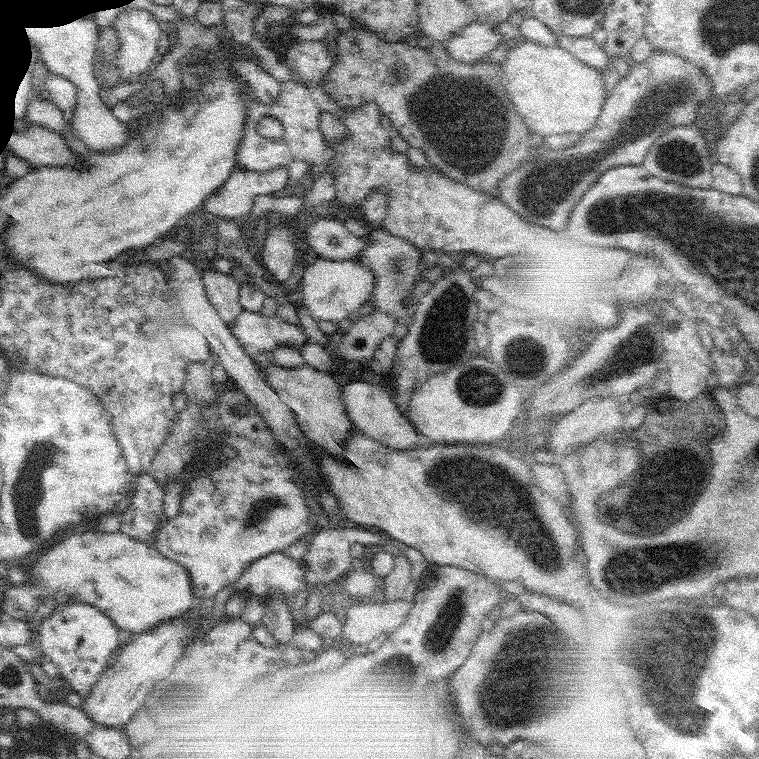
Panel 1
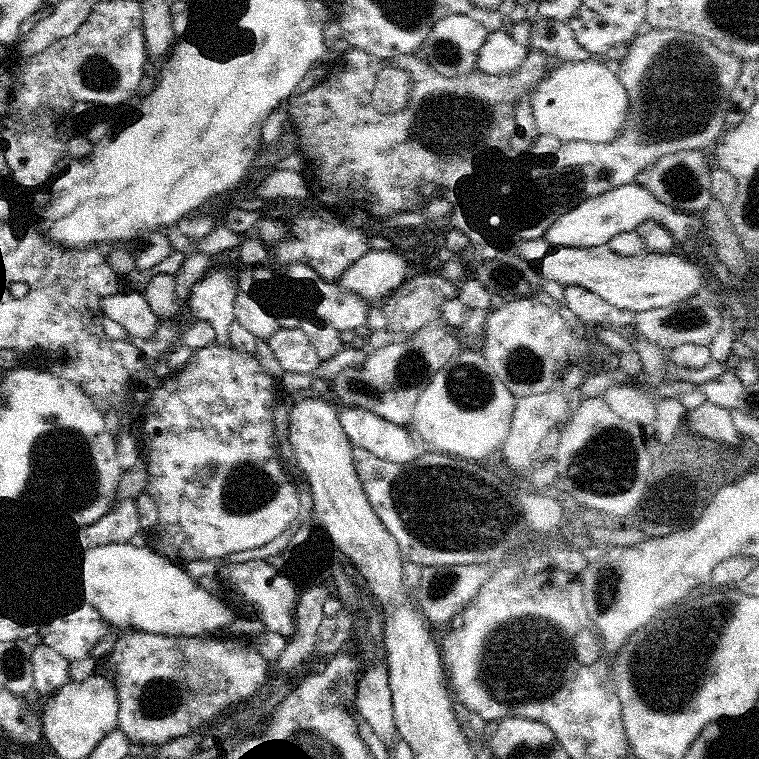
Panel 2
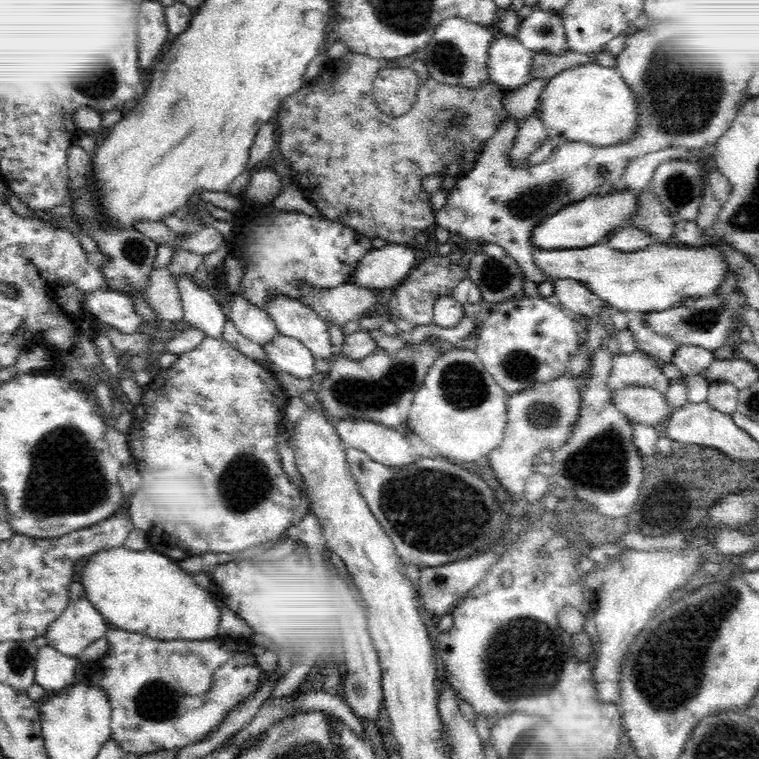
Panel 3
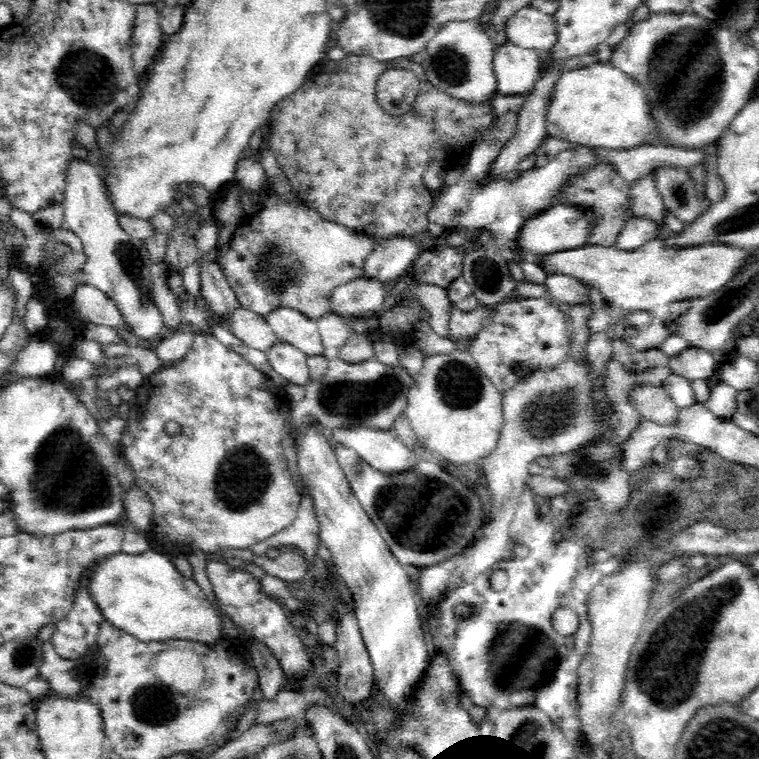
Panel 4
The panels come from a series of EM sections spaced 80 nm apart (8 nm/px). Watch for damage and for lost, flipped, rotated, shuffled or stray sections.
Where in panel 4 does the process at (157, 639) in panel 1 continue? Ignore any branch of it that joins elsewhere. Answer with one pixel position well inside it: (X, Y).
(72, 731)

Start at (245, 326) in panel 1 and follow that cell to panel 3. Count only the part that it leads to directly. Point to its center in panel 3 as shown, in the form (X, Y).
(291, 356)

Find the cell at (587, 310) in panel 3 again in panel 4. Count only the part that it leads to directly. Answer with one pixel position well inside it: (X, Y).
(569, 290)

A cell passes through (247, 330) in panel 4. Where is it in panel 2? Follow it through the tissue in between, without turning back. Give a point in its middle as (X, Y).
(251, 311)

